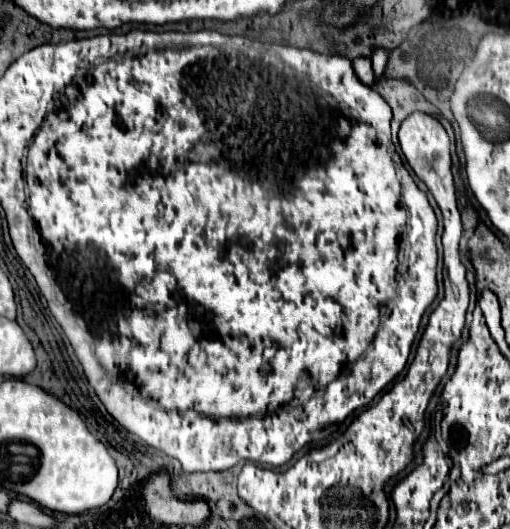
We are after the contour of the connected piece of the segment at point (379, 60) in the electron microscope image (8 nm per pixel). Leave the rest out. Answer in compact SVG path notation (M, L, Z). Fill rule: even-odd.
M380 50L380 52L374 52L372 54L372 66L374 66L374 74L376 76L382 76L382 72L384 72L384 66L386 66L386 58L388 58L388 54L384 52L384 50Z

